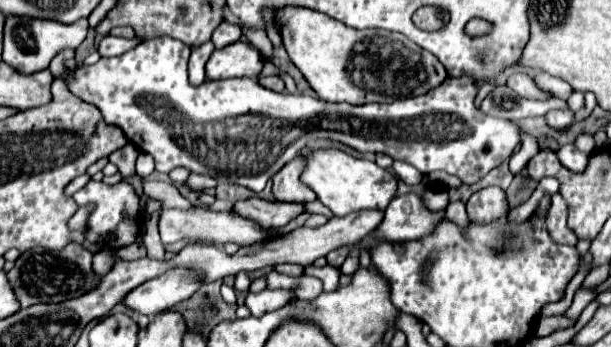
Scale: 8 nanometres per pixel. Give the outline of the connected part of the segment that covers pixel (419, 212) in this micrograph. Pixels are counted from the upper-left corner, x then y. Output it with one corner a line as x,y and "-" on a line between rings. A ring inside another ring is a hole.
417,194
395,196
395,198
389,202
389,206
385,208
385,218
383,218
383,222
379,224
379,228
377,228
373,234
369,234
363,242
355,244
355,248
351,250
351,254
347,256
347,260
343,262
343,266
339,268
339,272
351,276
351,274
357,270
357,258
359,258
359,250
361,250
361,248
369,250
377,240
387,240
387,242
407,242
407,240
415,240
415,238
427,236
427,232
433,232
435,224
437,224
443,216
445,216
443,212
439,212
439,214
431,214
429,210
425,210
425,208
423,208
423,202
421,202
421,198
419,198

